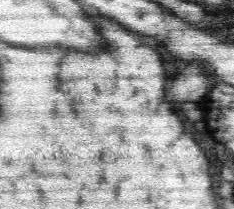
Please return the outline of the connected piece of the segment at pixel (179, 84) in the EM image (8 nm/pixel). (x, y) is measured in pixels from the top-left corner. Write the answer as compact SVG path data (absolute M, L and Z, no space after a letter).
M192 63L185 66L181 76L175 78L165 90L165 98L171 104L171 108L177 108L175 104L183 104L183 102L202 102L209 94L213 83L213 79L207 74L207 68L203 65Z

